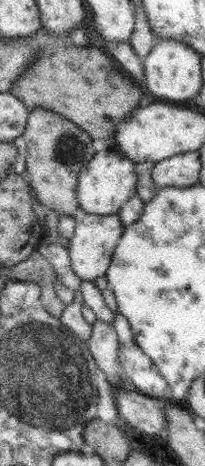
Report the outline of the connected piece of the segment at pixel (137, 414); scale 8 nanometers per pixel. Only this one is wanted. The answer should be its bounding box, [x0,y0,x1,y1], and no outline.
[115,388,167,437]

